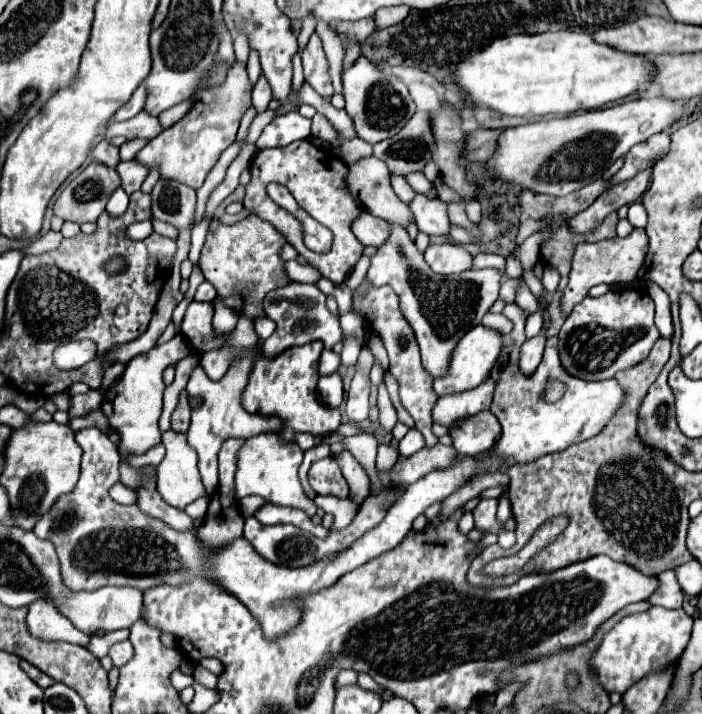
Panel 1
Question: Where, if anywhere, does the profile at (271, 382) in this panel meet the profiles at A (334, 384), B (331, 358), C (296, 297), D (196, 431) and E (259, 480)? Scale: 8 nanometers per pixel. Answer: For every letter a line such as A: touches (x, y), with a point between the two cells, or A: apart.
A: touches (319, 396)
B: touches (318, 362)
C: touches (289, 347)
D: touches (242, 392)
E: touches (283, 439)

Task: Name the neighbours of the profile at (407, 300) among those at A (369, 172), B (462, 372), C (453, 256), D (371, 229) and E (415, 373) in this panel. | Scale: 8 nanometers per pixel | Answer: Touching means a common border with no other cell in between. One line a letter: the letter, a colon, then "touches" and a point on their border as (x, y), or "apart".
A: touches (397, 223)
B: touches (455, 349)
C: touches (441, 273)
D: touches (387, 237)
E: touches (407, 320)

